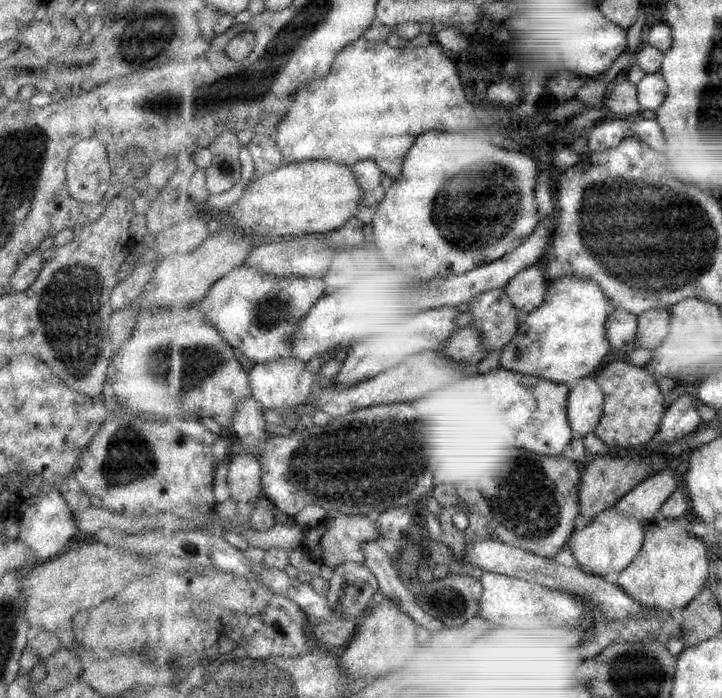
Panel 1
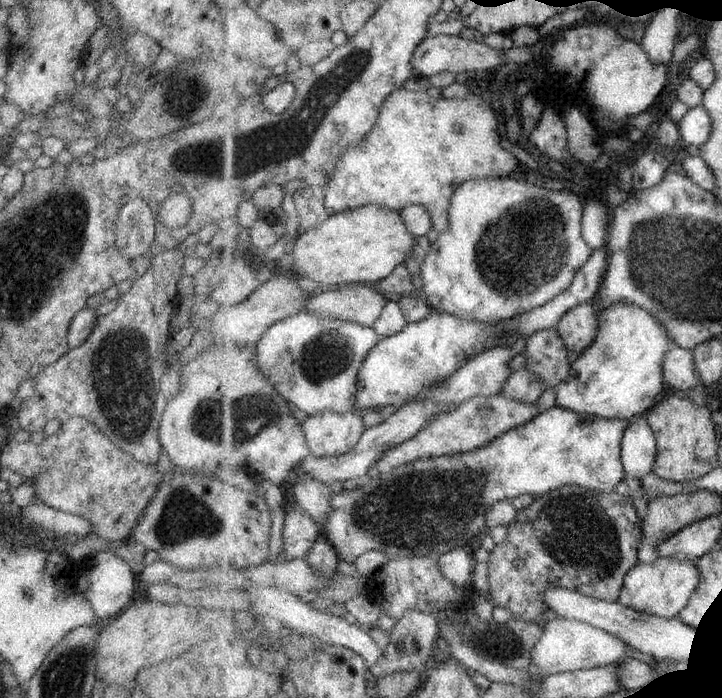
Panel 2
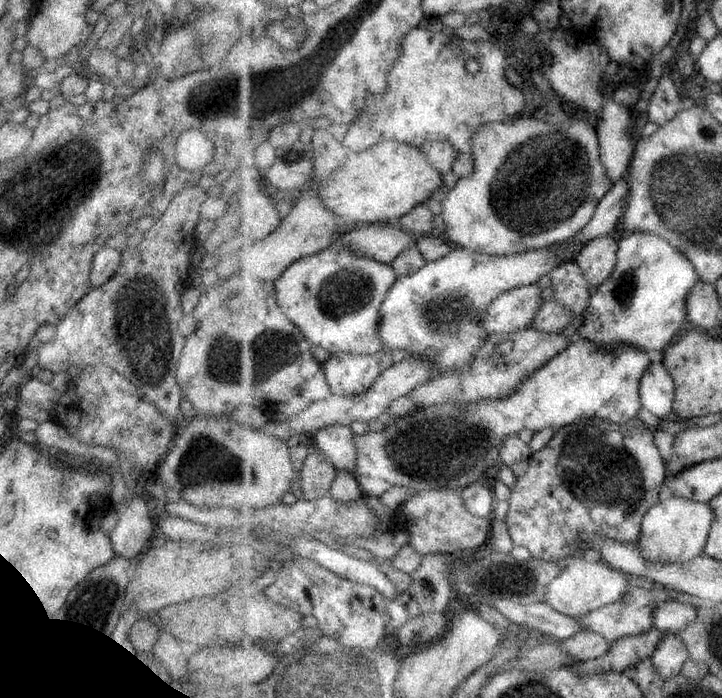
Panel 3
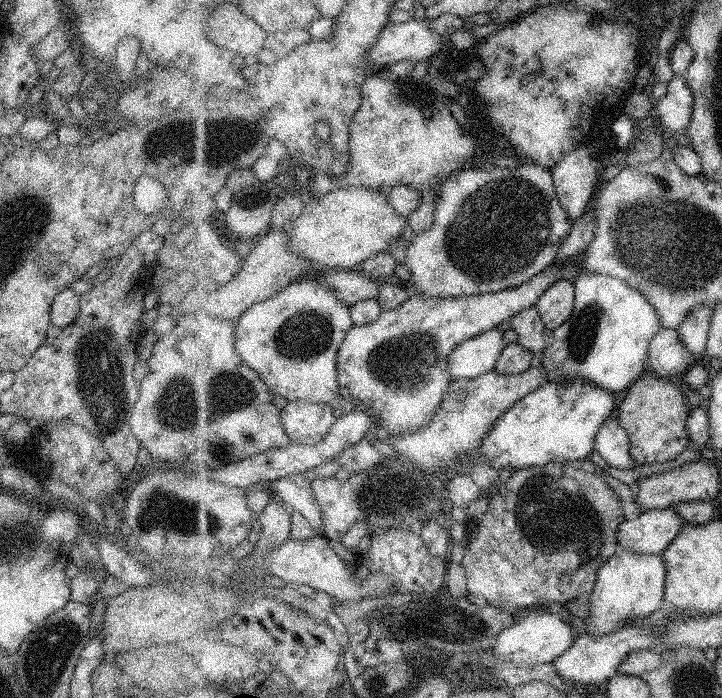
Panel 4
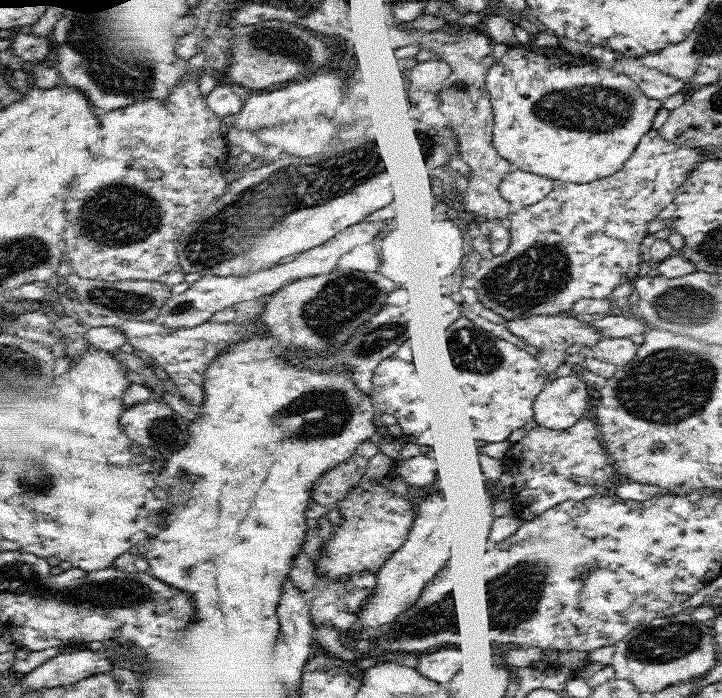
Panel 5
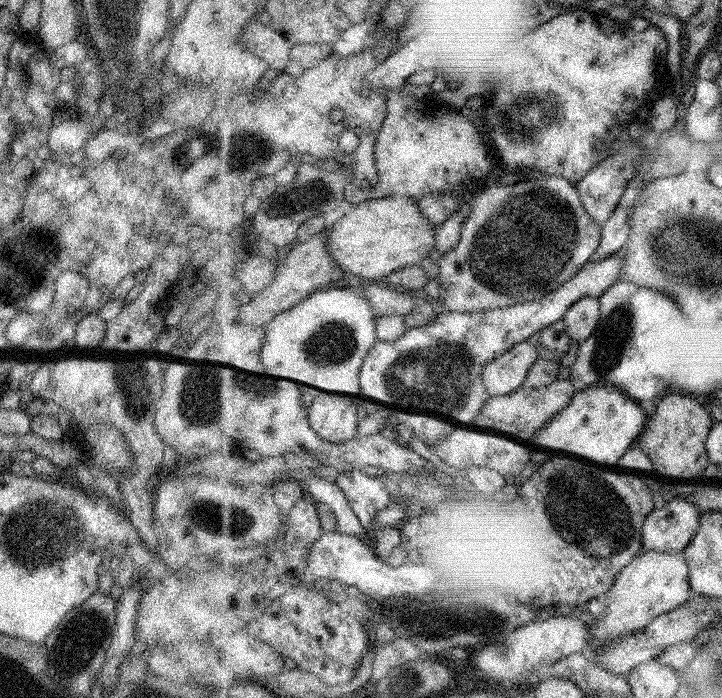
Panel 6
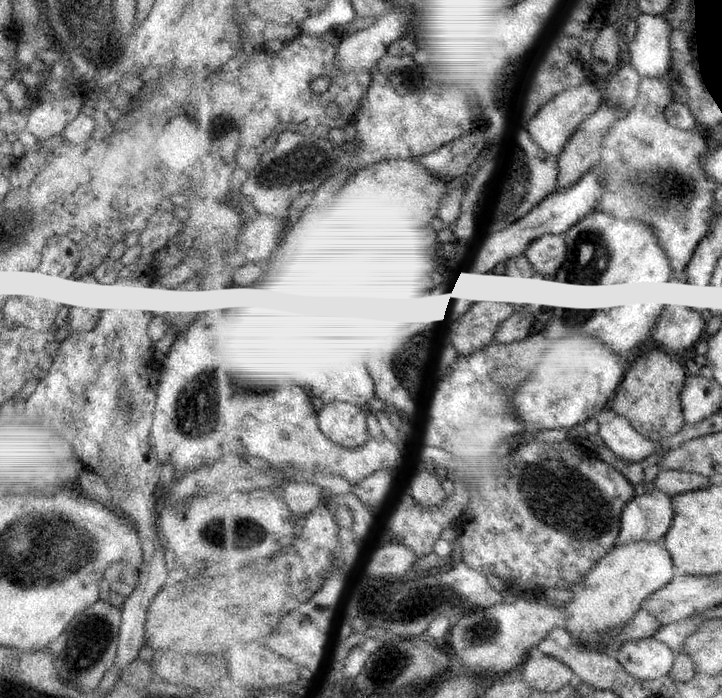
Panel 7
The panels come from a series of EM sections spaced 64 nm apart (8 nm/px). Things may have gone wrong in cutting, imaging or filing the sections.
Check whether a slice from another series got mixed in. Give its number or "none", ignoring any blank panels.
5

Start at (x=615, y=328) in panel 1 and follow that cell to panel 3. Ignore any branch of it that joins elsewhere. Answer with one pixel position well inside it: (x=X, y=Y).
(x=704, y=308)

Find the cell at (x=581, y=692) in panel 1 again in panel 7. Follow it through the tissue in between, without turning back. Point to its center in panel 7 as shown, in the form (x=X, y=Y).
(x=646, y=659)

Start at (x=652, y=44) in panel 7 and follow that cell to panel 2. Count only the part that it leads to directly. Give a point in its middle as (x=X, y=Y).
(x=696, y=127)

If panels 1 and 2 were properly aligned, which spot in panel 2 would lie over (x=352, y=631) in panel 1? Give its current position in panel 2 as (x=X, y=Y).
(x=415, y=678)

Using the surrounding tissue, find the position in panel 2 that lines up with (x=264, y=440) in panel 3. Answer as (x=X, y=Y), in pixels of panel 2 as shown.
(x=245, y=501)

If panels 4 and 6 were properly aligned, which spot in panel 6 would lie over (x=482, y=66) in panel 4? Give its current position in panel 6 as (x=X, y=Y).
(x=506, y=76)

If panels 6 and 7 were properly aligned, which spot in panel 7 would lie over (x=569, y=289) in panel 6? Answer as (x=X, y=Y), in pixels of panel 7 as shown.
(x=527, y=226)

